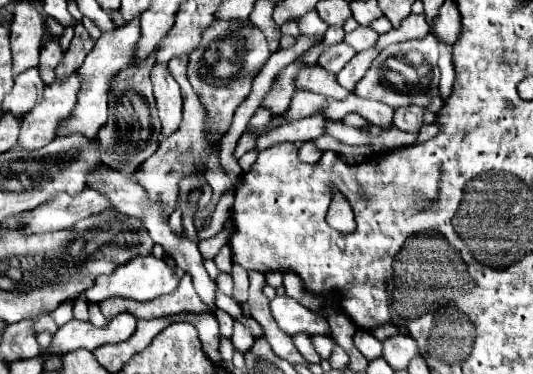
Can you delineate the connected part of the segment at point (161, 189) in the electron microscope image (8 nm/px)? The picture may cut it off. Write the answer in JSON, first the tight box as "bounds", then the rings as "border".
{"bounds":[134,57,232,229],"border":[[[172,57],[168,61],[168,69],[170,73],[176,77],[176,81],[180,81],[180,87],[182,87],[182,95],[184,95],[184,117],[182,117],[182,125],[178,127],[178,131],[174,131],[170,137],[166,137],[158,151],[140,165],[140,169],[136,171],[134,177],[138,177],[140,185],[146,189],[146,193],[150,193],[150,197],[154,199],[160,199],[162,205],[166,205],[166,209],[174,209],[174,203],[176,203],[176,193],[178,193],[178,181],[184,177],[184,175],[192,175],[200,163],[202,167],[206,167],[204,171],[206,173],[206,179],[212,187],[213,195],[209,205],[198,215],[198,229],[203,229],[203,222],[205,219],[212,215],[216,204],[218,203],[221,195],[232,187],[232,181],[226,177],[224,169],[220,167],[220,159],[218,159],[218,149],[212,149],[208,145],[208,139],[204,135],[204,123],[206,123],[206,111],[198,99],[198,95],[192,91],[188,79],[186,79],[186,65],[188,65],[188,57]]]}

